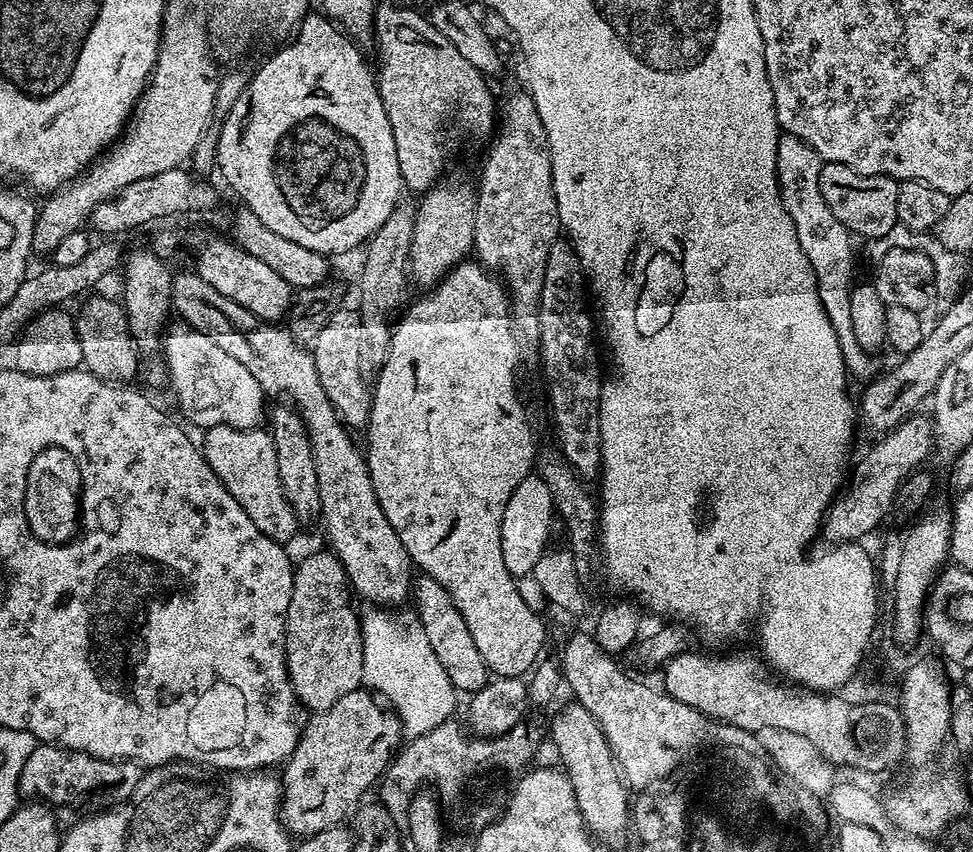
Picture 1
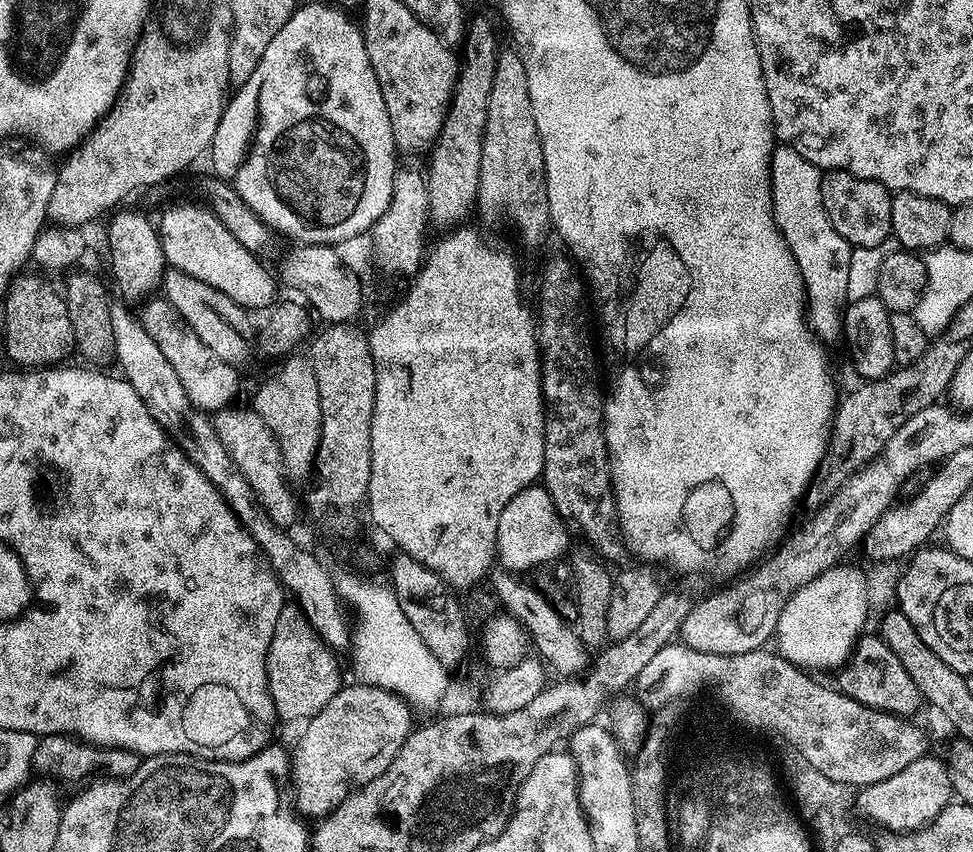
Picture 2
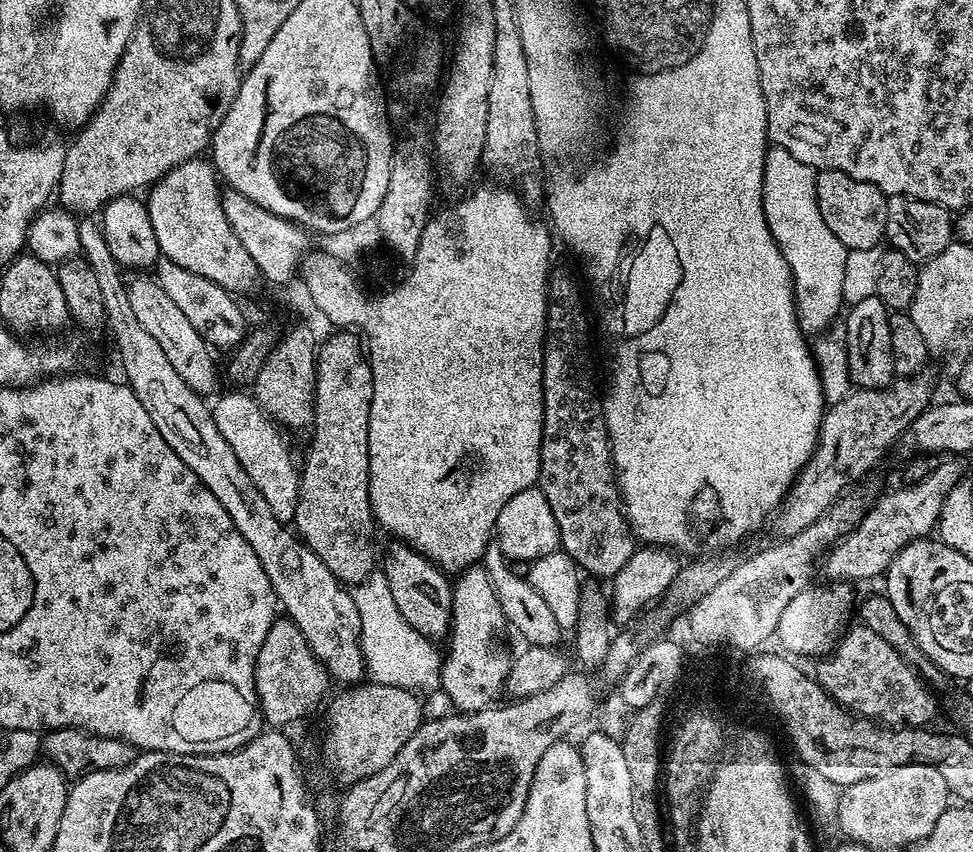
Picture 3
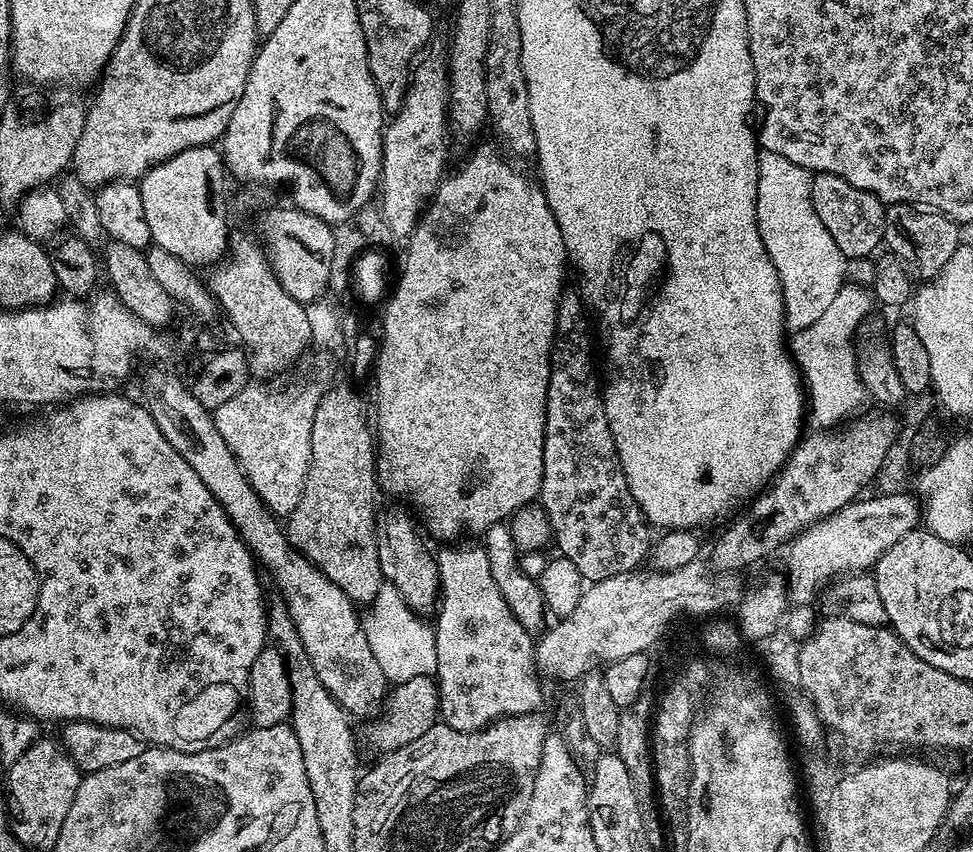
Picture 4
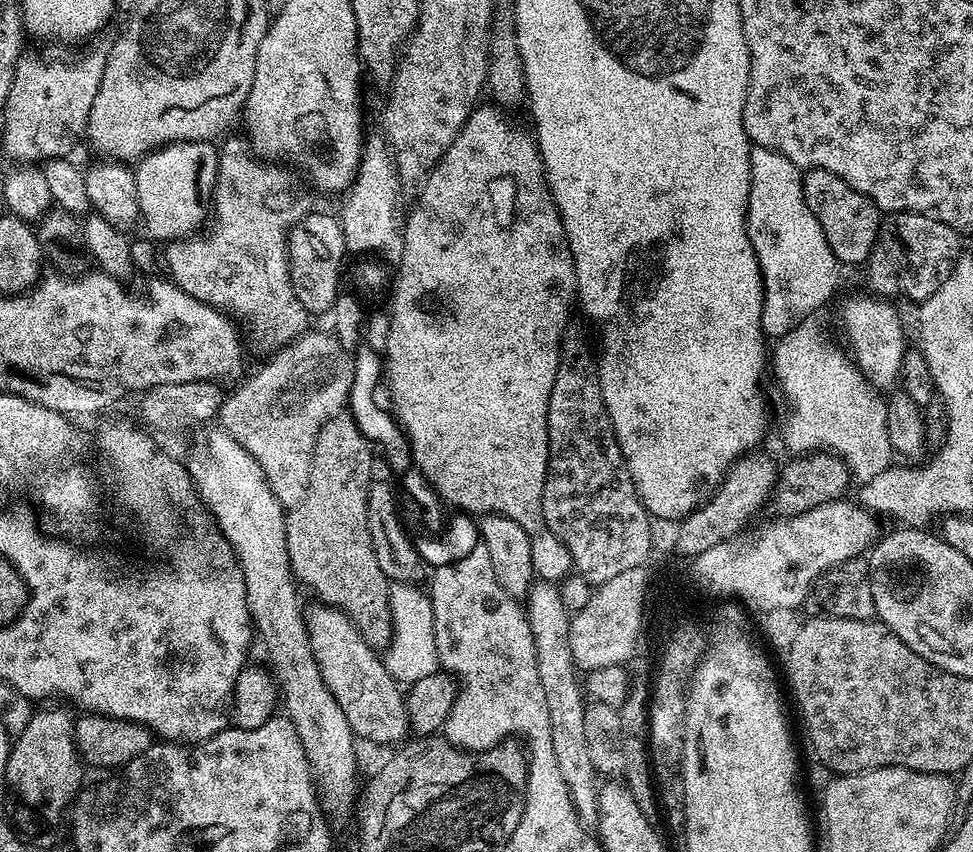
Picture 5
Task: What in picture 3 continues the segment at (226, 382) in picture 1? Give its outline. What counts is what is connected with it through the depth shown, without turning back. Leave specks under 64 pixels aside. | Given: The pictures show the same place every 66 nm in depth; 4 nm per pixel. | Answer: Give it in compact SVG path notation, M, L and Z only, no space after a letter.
M136 274L133 280L127 281L128 297L130 298L130 306L134 310L134 318L138 318L138 322L144 327L151 336L157 340L158 346L162 346L170 366L174 366L174 370L178 370L178 375L182 377L182 382L186 382L186 386L190 386L190 390L201 394L209 394L216 388L216 360L213 349L202 338L202 334L198 334L198 330L194 330L194 326L190 326L190 321L186 319L186 314L182 314L182 310L172 299L166 296L166 290L162 290L162 286L156 283L155 279L148 274Z

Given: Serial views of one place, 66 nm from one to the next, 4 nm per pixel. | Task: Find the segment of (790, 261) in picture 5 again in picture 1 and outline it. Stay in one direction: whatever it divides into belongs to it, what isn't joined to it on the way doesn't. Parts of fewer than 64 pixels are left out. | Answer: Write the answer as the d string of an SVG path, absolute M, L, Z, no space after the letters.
M781 135L778 142L778 186L780 197L794 222L794 230L798 230L798 242L802 246L802 254L810 258L810 266L820 285L820 301L830 318L830 326L834 326L834 334L838 336L838 350L842 350L842 362L849 377L853 381L868 382L877 375L876 360L873 353L858 342L854 334L854 326L850 319L850 292L854 287L852 281L852 243L853 237L848 228L834 218L830 206L826 206L826 198L822 198L820 185L820 156L802 138Z

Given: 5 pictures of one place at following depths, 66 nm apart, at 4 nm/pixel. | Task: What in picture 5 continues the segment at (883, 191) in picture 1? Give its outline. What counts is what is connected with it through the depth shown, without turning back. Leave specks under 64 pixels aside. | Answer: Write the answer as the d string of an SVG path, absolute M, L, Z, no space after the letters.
M810 168L803 173L803 178L806 206L810 206L814 218L818 218L826 234L826 242L837 261L844 266L863 265L880 238L882 213L876 203L866 198L866 194L854 190L854 186L842 182L838 174L830 174L830 170Z

